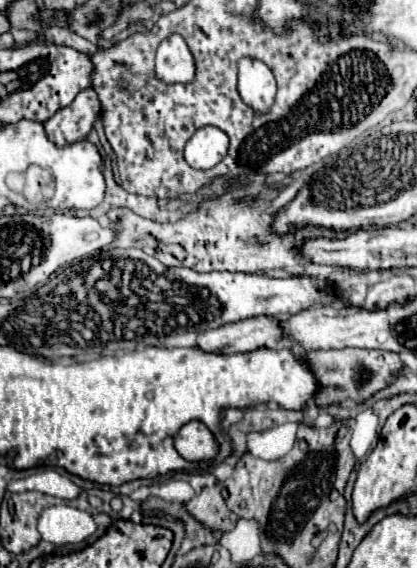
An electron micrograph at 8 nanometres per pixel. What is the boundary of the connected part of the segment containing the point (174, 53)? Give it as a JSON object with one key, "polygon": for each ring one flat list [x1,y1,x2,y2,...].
{"polygon":[[174,34,160,43,155,57,155,75,167,85,193,81,195,63,181,35]]}

